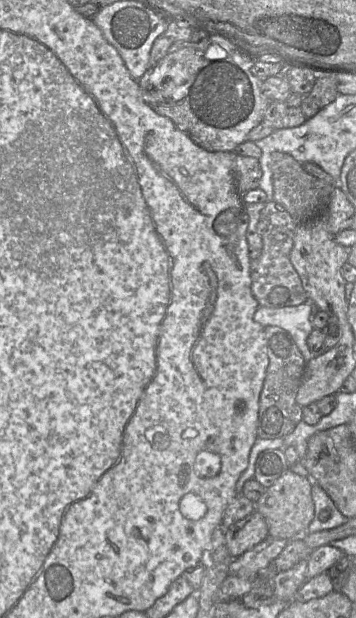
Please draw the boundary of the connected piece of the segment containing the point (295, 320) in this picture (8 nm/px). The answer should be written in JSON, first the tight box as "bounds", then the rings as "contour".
{"bounds":[254,301,319,363],"contour":[[[307,301],[298,306],[269,308],[259,306],[254,314],[254,320],[264,327],[278,326],[286,330],[295,341],[306,363],[319,356],[319,351],[312,351],[307,344],[307,338],[314,329],[310,315],[313,304]]]}

